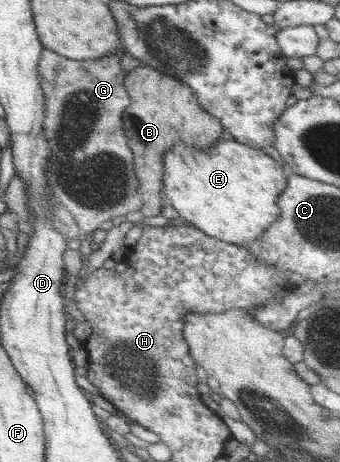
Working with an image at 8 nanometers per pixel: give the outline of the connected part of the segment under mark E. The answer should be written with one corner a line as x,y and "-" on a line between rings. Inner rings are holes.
219,140
213,147
198,150
195,147
175,145
163,159
164,196
180,218
204,232
210,238
239,247
255,243
280,215
278,198
287,186
285,170
279,162
262,150
250,148
235,140

